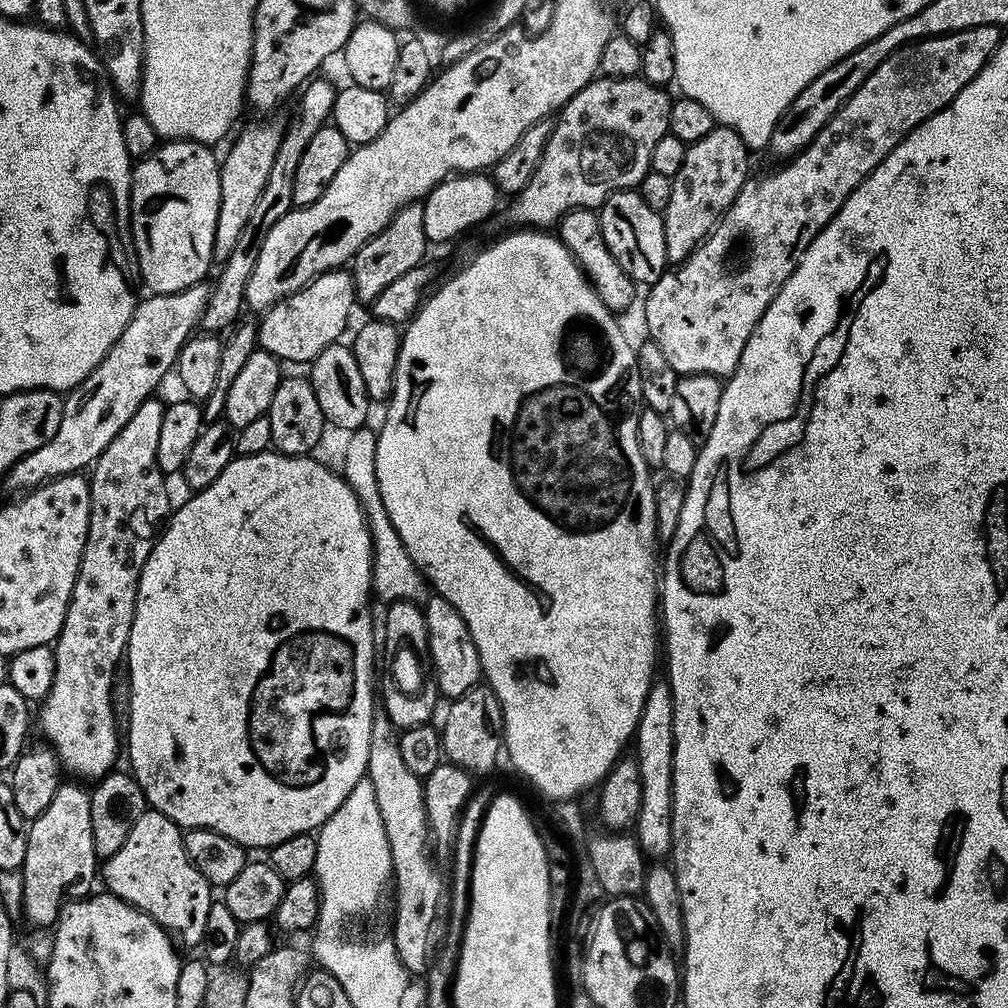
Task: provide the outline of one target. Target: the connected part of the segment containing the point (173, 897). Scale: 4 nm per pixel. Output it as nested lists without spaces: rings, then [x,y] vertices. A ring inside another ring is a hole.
[[[145,810],[130,826],[130,835],[122,847],[102,864],[102,884],[111,895],[145,912],[179,943],[192,948],[203,945],[206,914],[214,902],[214,889],[198,874],[184,845],[184,832],[166,814]]]

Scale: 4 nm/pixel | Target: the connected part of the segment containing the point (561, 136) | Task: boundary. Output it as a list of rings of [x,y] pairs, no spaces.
[[[640,76],[594,78],[574,98],[566,101],[552,125],[542,158],[522,191],[511,197],[508,220],[528,230],[548,230],[560,223],[565,212],[575,208],[599,209],[612,192],[635,189],[650,170],[650,154],[658,138],[669,135],[668,119],[672,100],[665,89]]]

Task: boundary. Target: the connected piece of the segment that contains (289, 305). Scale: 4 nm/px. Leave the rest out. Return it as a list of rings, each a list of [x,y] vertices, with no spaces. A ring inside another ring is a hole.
[[[344,270],[323,272],[311,280],[305,288],[283,296],[274,307],[259,317],[256,343],[263,351],[281,362],[311,365],[312,361],[326,350],[326,346],[337,343],[348,328],[352,307],[357,307],[356,287],[351,275]]]

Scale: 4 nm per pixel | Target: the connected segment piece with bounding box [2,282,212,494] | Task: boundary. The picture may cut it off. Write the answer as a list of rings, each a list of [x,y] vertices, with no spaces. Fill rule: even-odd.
[[[191,284],[180,292],[148,294],[136,305],[134,314],[122,330],[118,342],[110,346],[106,358],[76,388],[63,397],[62,422],[48,444],[26,454],[2,478],[2,484],[12,494],[22,494],[39,488],[47,480],[83,473],[114,442],[114,438],[134,418],[134,410],[153,395],[164,375],[176,367],[182,346],[197,331],[212,293],[212,284]]]

